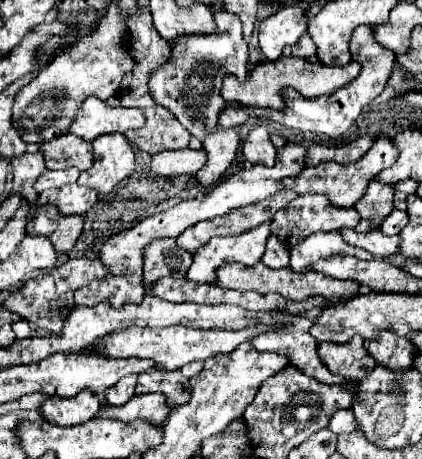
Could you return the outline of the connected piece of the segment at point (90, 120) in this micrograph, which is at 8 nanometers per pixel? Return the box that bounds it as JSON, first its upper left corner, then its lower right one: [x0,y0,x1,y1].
[68,98,144,142]

